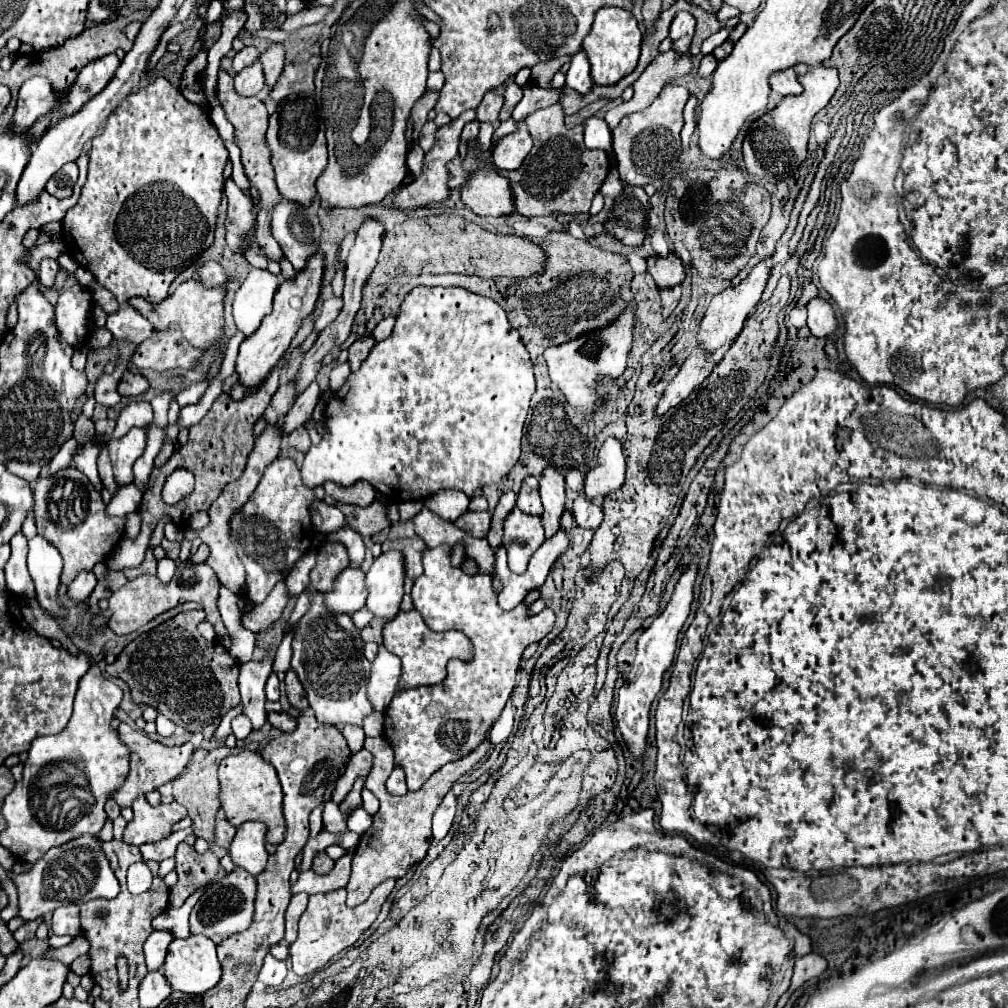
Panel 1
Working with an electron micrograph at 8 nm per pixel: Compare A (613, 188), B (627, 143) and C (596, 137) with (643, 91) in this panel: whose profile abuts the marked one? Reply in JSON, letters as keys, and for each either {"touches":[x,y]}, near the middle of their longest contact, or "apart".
{"A":"apart","B":{"touches":[643,108]},"C":{"touches":[607,124]}}

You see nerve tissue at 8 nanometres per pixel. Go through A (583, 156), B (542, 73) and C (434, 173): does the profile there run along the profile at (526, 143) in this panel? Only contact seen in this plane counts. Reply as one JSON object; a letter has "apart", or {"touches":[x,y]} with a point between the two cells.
{"A":{"touches":[527,154]},"B":"apart","C":"apart"}

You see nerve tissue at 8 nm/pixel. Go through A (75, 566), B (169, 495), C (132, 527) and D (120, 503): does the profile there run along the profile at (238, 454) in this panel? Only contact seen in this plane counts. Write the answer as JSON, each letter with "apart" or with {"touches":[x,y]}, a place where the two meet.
{"A":{"touches":[112,549]},"B":{"touches":[166,480]},"C":{"touches":[139,528]},"D":{"touches":[140,501]}}

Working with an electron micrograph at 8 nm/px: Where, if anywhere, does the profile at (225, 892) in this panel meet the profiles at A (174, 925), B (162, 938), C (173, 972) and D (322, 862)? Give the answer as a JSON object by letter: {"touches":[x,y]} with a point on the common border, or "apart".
{"A":{"touches":[192,909]},"B":"apart","C":{"touches":[205,936]},"D":"apart"}

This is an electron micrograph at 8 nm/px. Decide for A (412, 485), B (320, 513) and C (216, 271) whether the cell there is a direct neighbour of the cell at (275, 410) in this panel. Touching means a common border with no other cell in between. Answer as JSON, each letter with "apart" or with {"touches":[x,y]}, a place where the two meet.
{"A":"apart","B":"apart","C":"apart"}

